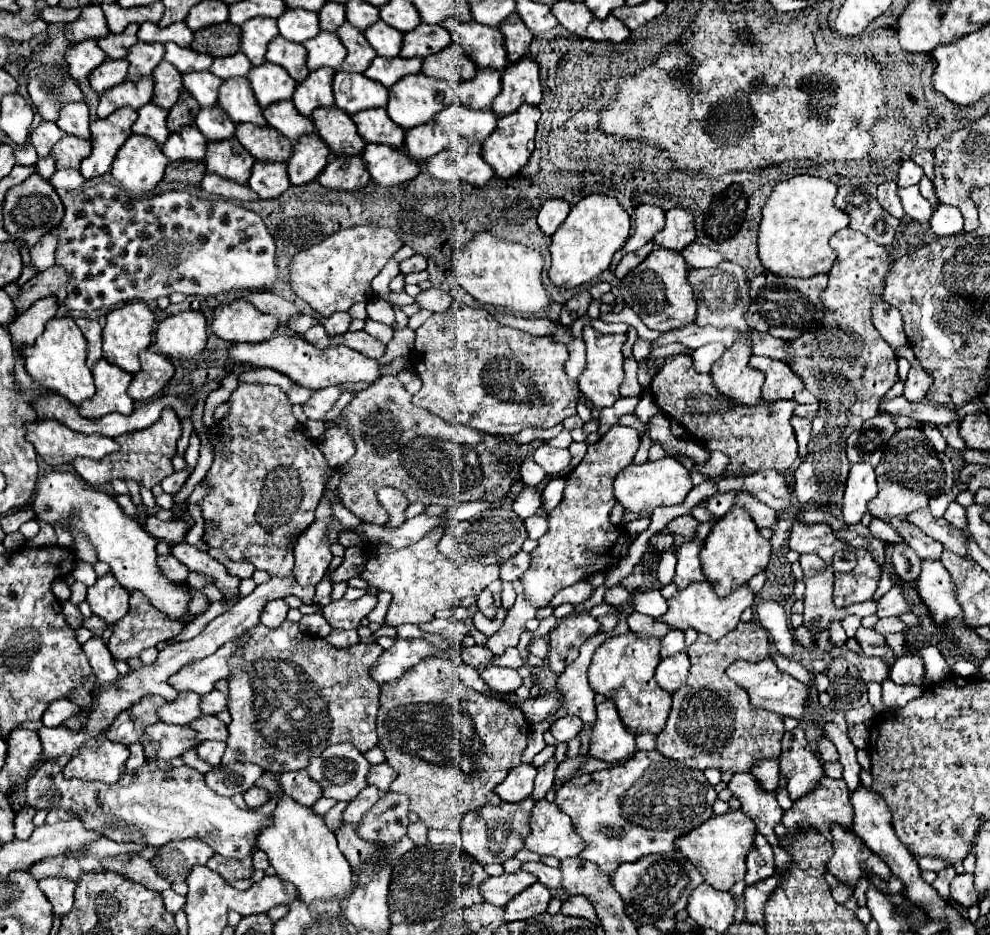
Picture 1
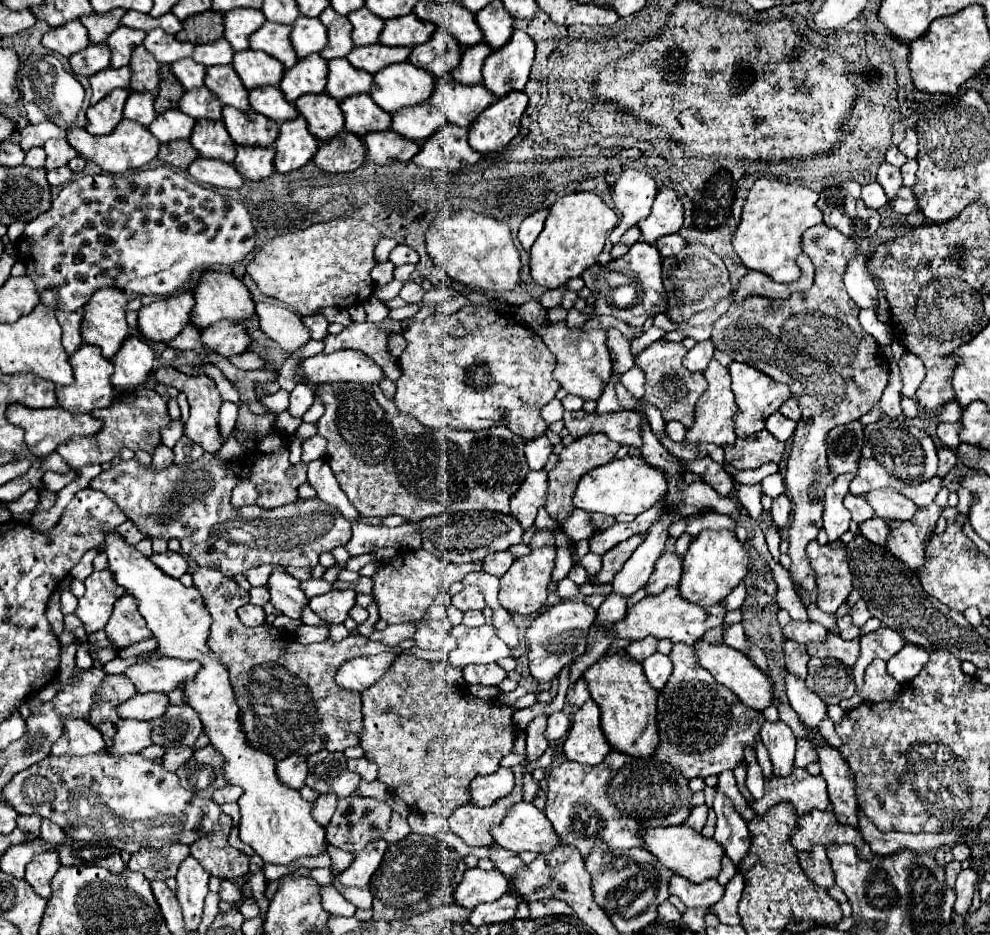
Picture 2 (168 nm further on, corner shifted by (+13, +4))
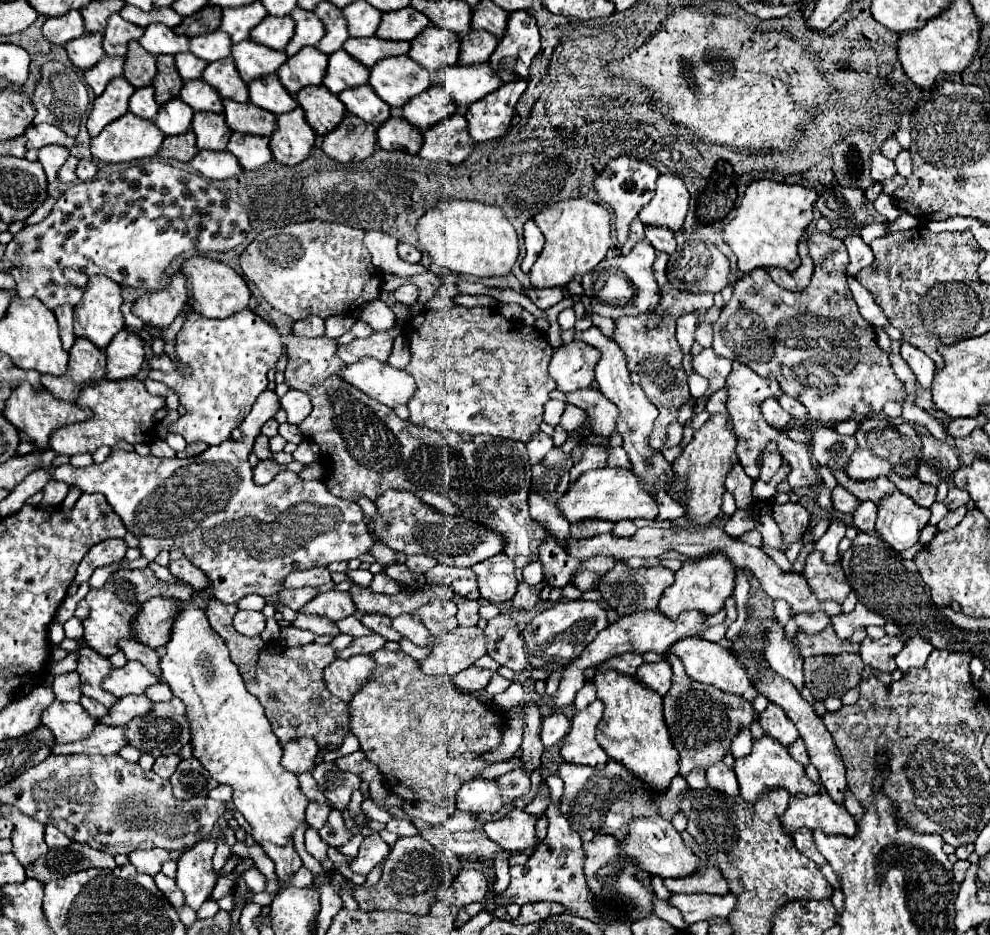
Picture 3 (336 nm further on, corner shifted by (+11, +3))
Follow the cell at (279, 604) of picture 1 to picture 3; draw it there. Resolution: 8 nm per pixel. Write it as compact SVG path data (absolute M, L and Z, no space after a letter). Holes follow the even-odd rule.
M239 610L235 614L235 628L245 636L257 636L265 628L265 616L253 610Z

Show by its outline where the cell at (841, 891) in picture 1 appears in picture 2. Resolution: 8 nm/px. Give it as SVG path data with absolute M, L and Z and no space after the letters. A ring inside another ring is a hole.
M815 845L809 853L801 851L799 861L801 861L801 869L815 885L819 885L823 889L829 889L831 885L835 885L835 877L829 867L829 859L821 845Z

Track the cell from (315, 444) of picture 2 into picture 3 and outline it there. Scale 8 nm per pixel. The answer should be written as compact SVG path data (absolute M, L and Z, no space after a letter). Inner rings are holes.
M303 440L299 444L299 448L293 452L293 458L307 466L307 464L311 464L311 462L315 462L319 458L319 446L315 442L311 442L311 440Z

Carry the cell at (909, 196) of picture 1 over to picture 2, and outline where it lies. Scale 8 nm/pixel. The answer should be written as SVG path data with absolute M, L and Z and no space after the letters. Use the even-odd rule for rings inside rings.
M883 161L881 167L879 167L879 171L877 171L877 183L885 189L887 197L893 199L893 195L897 193L897 187L903 185L903 181L901 181L901 171L899 171L897 167L889 165L887 161Z

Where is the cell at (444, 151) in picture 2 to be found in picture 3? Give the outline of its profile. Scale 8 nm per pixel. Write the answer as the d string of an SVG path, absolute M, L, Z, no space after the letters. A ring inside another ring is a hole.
M451 114L447 120L435 124L423 134L423 146L419 156L435 162L461 164L471 152L471 136L467 132L467 120L461 114Z

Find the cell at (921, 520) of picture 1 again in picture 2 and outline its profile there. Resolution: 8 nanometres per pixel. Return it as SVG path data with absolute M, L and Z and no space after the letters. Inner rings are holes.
M877 489L877 491L869 491L865 495L867 503L873 507L877 517L883 517L885 521L889 519L911 519L913 513L917 511L917 507L913 505L911 499L903 497L899 491L895 489Z

